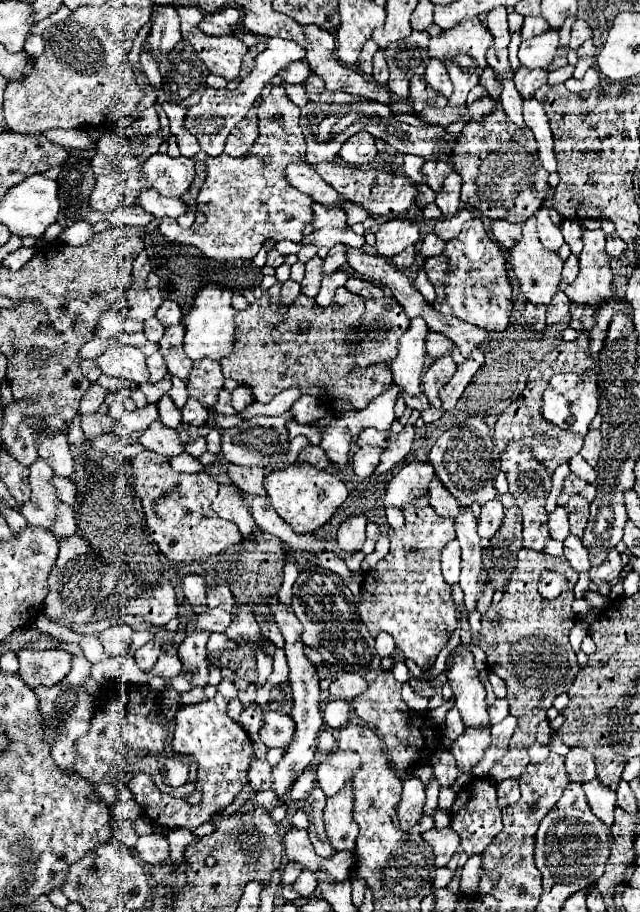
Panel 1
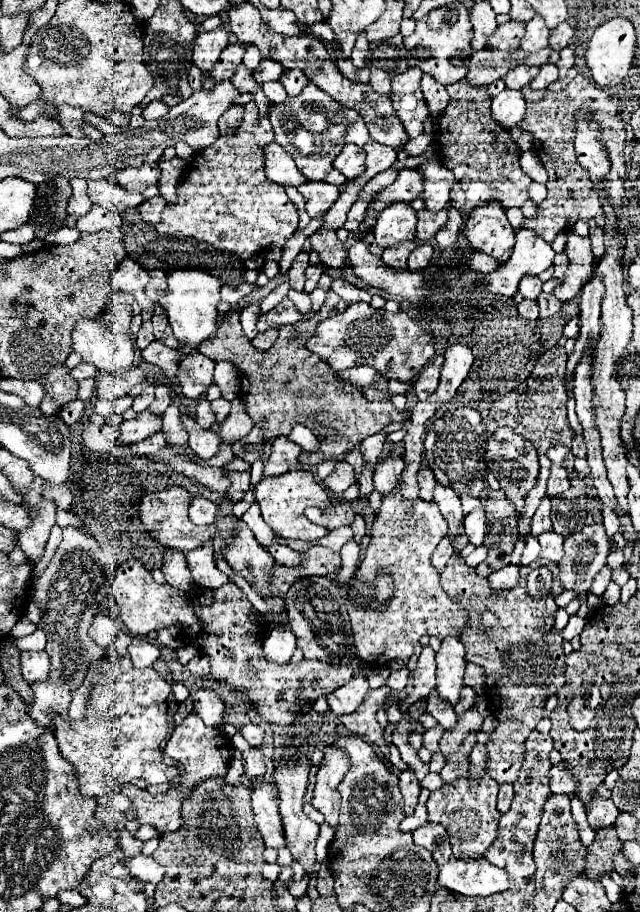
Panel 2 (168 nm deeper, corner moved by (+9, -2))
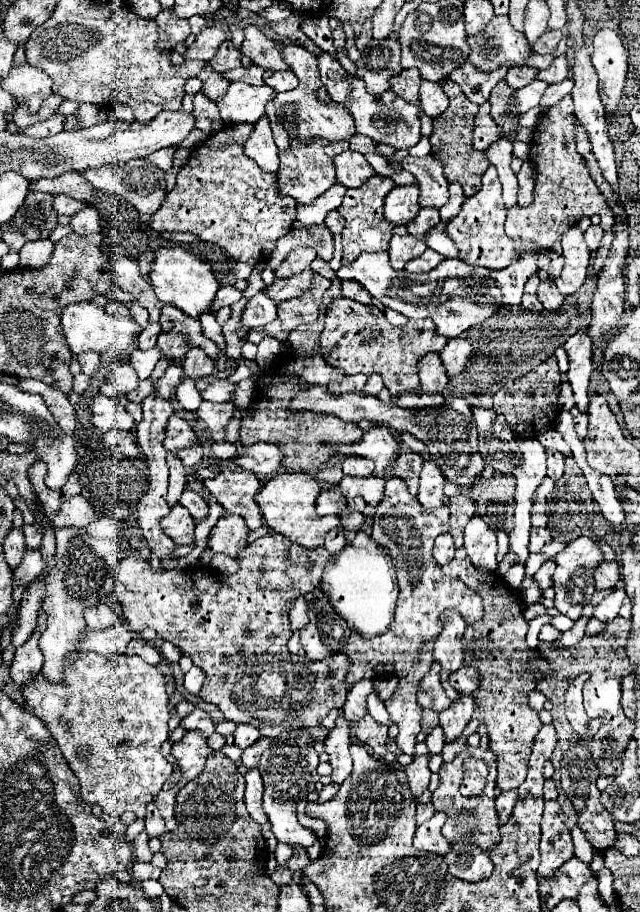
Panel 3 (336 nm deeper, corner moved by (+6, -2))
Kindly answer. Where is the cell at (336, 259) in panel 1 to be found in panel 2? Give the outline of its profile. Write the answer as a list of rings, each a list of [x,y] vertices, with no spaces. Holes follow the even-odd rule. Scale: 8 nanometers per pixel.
[[[319,263],[319,265],[311,265],[309,269],[307,269],[307,275],[305,275],[305,293],[311,293],[315,287],[317,287],[317,281],[319,281],[319,277],[323,275],[327,271],[327,267],[323,265],[323,263]]]

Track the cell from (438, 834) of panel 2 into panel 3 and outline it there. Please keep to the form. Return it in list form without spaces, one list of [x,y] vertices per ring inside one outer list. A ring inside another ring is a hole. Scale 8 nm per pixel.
[[[436,813],[430,821],[422,823],[418,829],[416,829],[416,835],[414,835],[414,845],[416,849],[420,851],[430,851],[430,853],[438,853],[438,855],[444,855],[450,847],[450,843],[444,839],[444,835],[440,833],[442,825],[446,821],[446,813]]]

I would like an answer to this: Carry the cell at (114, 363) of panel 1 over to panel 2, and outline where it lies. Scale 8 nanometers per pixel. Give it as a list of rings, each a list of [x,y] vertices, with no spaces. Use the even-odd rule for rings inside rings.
[[[79,319],[73,329],[73,351],[81,353],[85,363],[95,365],[99,371],[121,373],[135,365],[135,347],[131,335],[125,333],[103,333],[101,323],[97,319]]]

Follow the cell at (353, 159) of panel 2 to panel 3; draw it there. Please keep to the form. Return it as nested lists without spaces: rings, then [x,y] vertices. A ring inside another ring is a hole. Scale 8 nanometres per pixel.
[[[344,151],[336,155],[334,167],[336,167],[336,183],[348,189],[364,185],[372,175],[372,167],[366,161],[366,157],[356,151]]]

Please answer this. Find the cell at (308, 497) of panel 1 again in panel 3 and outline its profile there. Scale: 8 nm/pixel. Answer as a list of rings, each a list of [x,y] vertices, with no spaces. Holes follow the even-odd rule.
[[[280,473],[262,487],[262,491],[256,495],[256,503],[260,505],[268,527],[272,527],[276,533],[286,535],[292,543],[300,547],[316,549],[324,543],[328,531],[340,527],[340,521],[318,517],[316,513],[318,493],[320,493],[320,485],[308,473]]]

